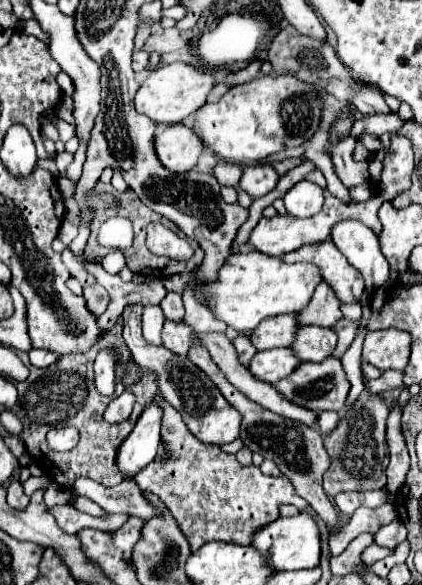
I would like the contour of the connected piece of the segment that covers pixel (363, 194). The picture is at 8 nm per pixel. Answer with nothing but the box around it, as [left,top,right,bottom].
[349,183,373,201]

